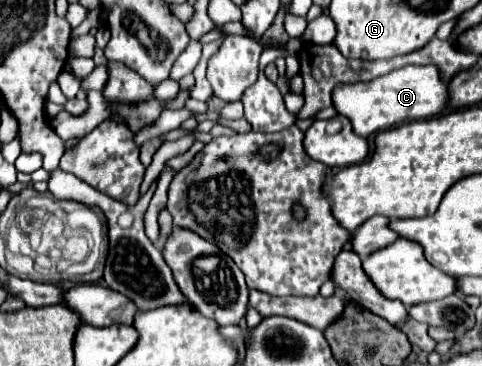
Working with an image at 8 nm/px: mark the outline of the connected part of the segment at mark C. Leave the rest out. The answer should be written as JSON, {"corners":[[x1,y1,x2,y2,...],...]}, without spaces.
{"corners":[[404,66,370,82,340,84,332,90,332,106,352,122,354,134,364,138,388,130,400,122,422,120,440,114,448,100,448,84,440,80,436,66]]}

